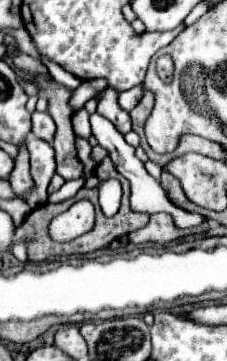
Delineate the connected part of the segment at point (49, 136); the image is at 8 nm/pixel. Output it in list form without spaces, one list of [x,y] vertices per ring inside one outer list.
[[[33,112],[33,134],[45,142],[53,142],[55,136],[55,122],[47,112]]]

